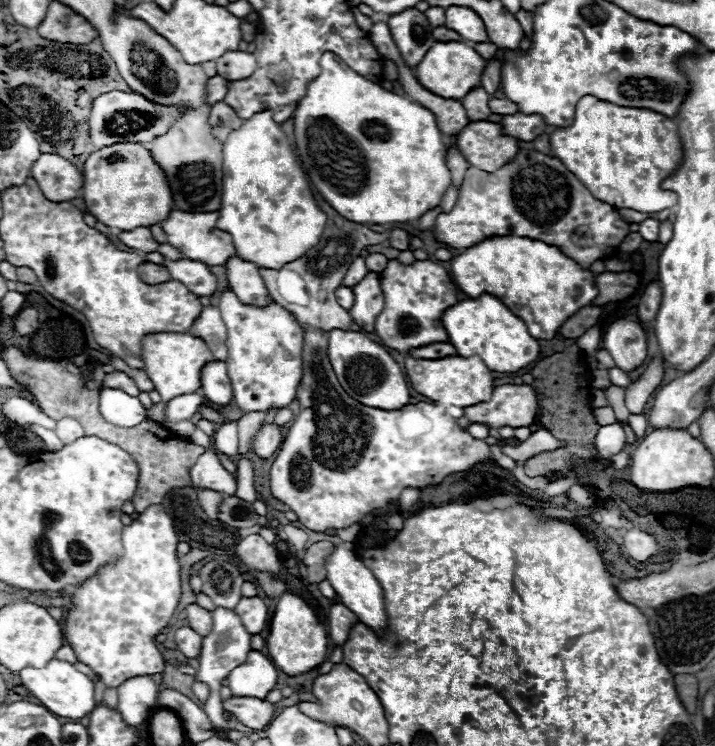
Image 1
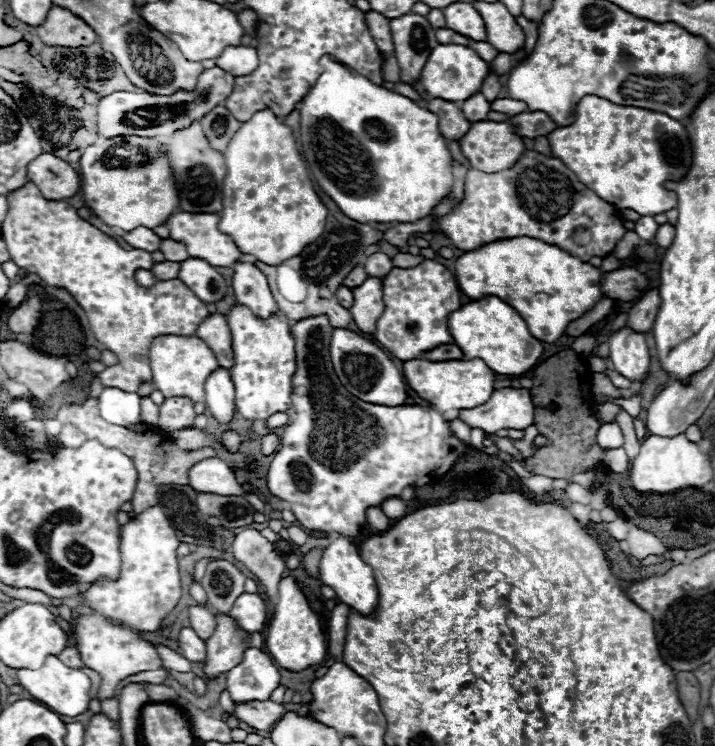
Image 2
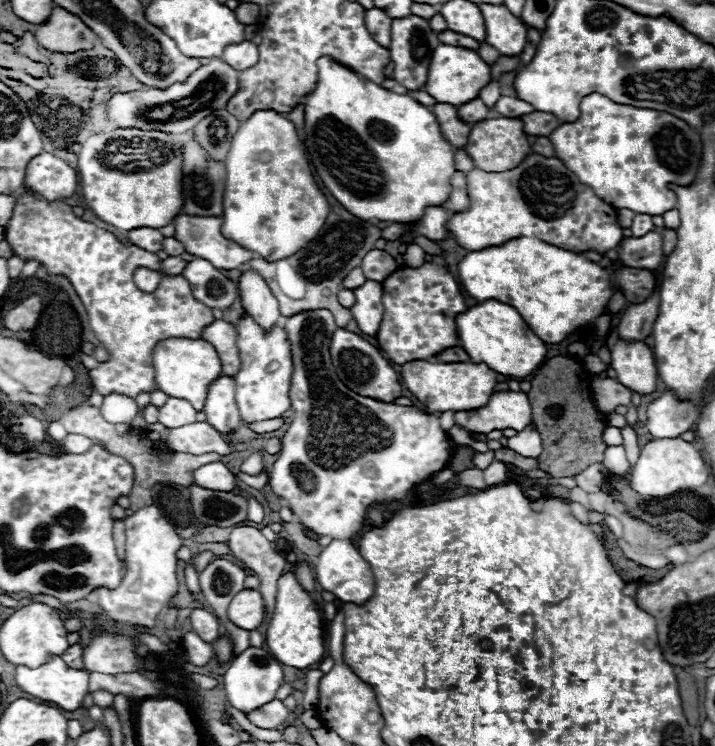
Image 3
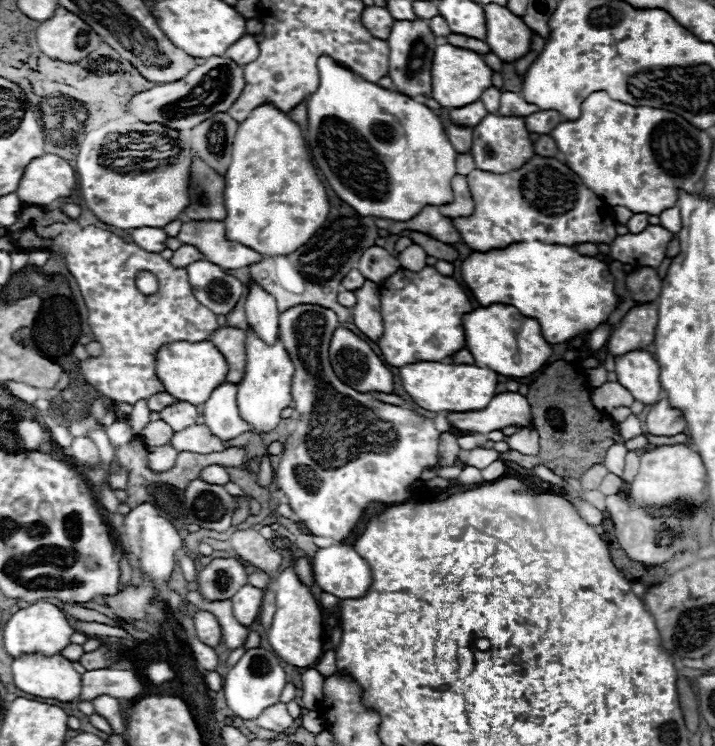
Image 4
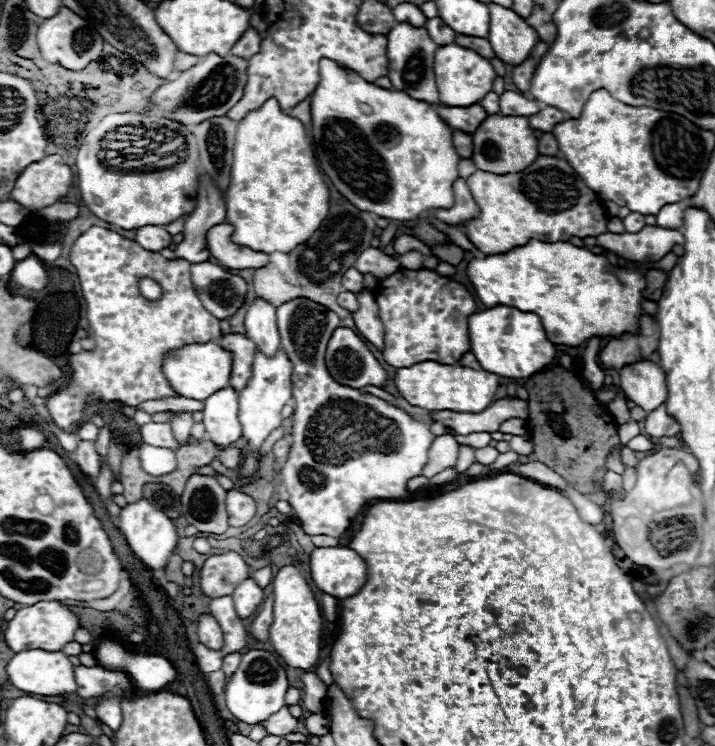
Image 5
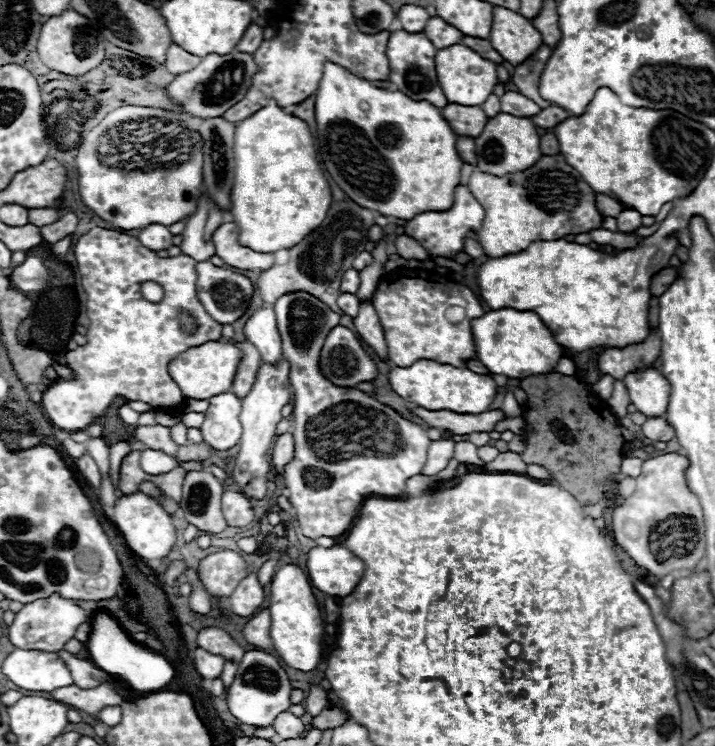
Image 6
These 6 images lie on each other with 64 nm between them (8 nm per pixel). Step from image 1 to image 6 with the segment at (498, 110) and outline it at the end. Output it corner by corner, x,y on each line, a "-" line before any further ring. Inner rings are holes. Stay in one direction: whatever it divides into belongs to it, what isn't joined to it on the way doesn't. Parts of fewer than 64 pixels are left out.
506,92
502,98
500,98
500,110
504,114
512,114
512,116
524,116
524,118
530,118
534,114
538,114
542,108
532,102
530,98
522,96
520,92

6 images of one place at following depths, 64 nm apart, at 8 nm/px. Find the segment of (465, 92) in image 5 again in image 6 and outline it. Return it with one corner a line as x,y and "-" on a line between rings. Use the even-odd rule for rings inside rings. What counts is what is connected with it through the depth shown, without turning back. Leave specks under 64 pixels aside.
454,44
436,52
436,76
446,100
450,104
462,104
462,106
480,106
492,94
498,82
496,64
462,44

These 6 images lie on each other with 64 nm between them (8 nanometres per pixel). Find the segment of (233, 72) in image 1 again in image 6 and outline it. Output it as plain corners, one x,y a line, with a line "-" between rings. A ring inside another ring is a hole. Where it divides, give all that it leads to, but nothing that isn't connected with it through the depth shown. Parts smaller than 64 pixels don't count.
250,24
248,28
246,28
246,32
244,32
244,36
242,36
242,40
236,44
236,48
234,50
242,50
244,54
254,54
256,50
258,50
258,46
262,44
262,28
260,26
256,26
256,24

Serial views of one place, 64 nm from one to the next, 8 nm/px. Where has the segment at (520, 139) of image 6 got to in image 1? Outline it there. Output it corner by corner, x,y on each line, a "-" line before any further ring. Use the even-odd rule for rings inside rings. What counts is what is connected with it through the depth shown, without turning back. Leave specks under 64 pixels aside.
470,122
456,136
458,150
472,166
484,172
494,172
512,160
518,152
518,140
504,136
500,130
502,126
494,122

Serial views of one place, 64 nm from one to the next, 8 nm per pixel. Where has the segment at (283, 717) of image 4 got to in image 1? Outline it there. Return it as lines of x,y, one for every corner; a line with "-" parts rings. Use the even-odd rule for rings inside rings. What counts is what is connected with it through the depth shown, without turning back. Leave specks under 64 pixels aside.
230,696
228,700
222,702
222,706
226,712
234,714
244,726
248,726
252,730
264,730
276,714
274,704
268,704
268,702
258,700
258,698

